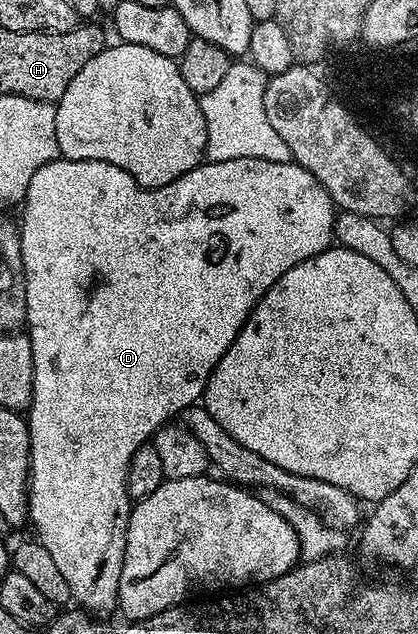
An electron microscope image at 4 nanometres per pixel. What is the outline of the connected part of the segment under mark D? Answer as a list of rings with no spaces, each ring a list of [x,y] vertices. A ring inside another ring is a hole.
[[[59,158],[40,166],[36,174],[32,174],[32,182],[28,182],[26,199],[20,205],[22,211],[22,220],[20,219],[20,231],[22,234],[22,265],[26,275],[26,290],[28,293],[28,303],[26,305],[26,322],[25,327],[28,329],[28,335],[32,342],[32,362],[35,370],[32,374],[32,398],[28,409],[28,423],[30,426],[30,470],[28,473],[28,520],[38,533],[36,539],[38,543],[52,554],[57,568],[64,573],[64,578],[68,578],[70,595],[85,611],[91,614],[98,612],[114,612],[118,606],[118,591],[120,590],[120,570],[124,570],[124,550],[126,549],[126,527],[130,521],[130,509],[132,501],[130,492],[126,489],[128,482],[128,470],[136,450],[144,446],[153,437],[154,433],[164,424],[169,424],[175,418],[181,417],[182,411],[191,408],[193,404],[199,403],[203,399],[206,383],[220,358],[232,346],[236,334],[244,326],[246,319],[250,317],[250,312],[260,302],[260,298],[272,285],[282,277],[285,272],[292,270],[300,262],[320,254],[324,249],[331,247],[334,240],[334,217],[336,215],[336,205],[328,190],[320,186],[320,182],[311,172],[304,170],[304,166],[293,162],[268,162],[268,158],[228,158],[228,162],[216,162],[215,160],[203,162],[197,168],[188,170],[176,182],[172,182],[163,188],[142,188],[134,181],[132,174],[120,170],[120,166],[112,166],[108,162],[96,162],[95,160],[67,160]]]

